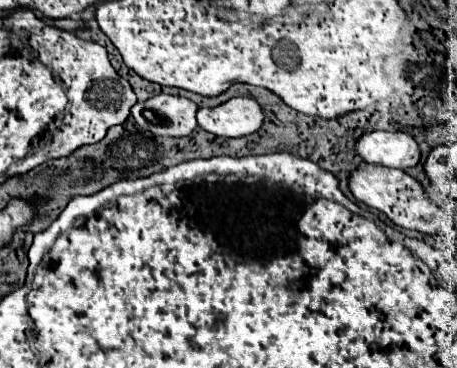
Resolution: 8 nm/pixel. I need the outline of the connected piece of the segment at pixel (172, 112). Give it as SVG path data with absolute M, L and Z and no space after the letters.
M155 95L143 103L137 103L131 109L137 125L151 131L153 135L183 137L189 135L195 127L197 105L187 97L177 95Z

